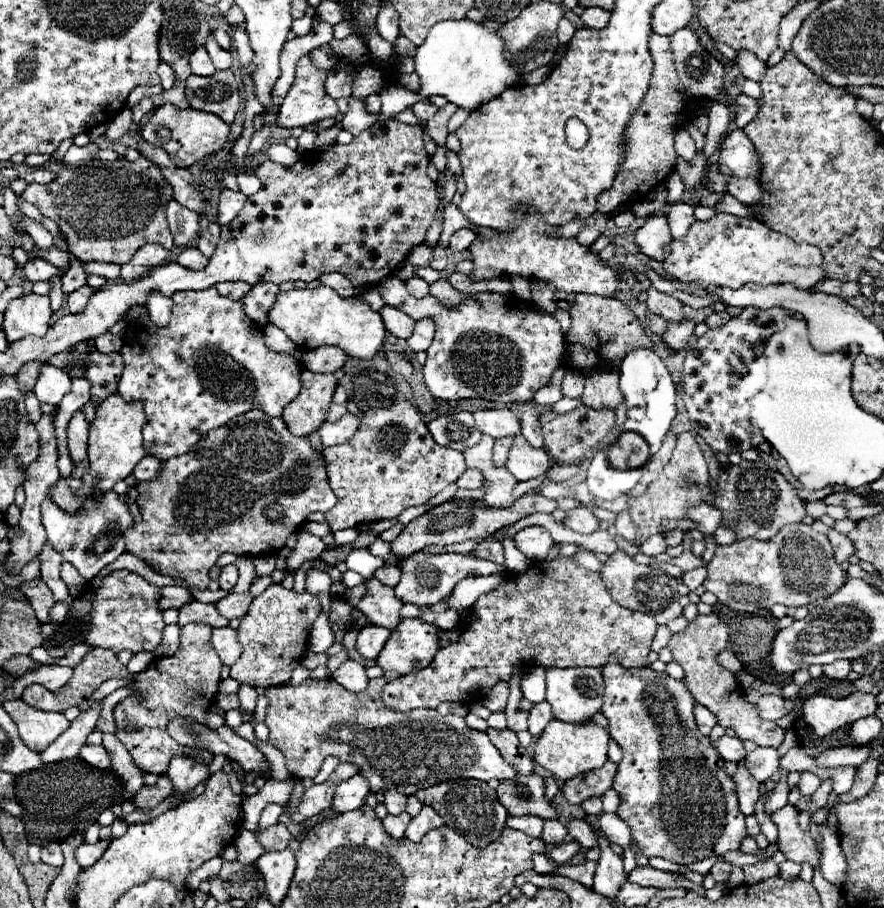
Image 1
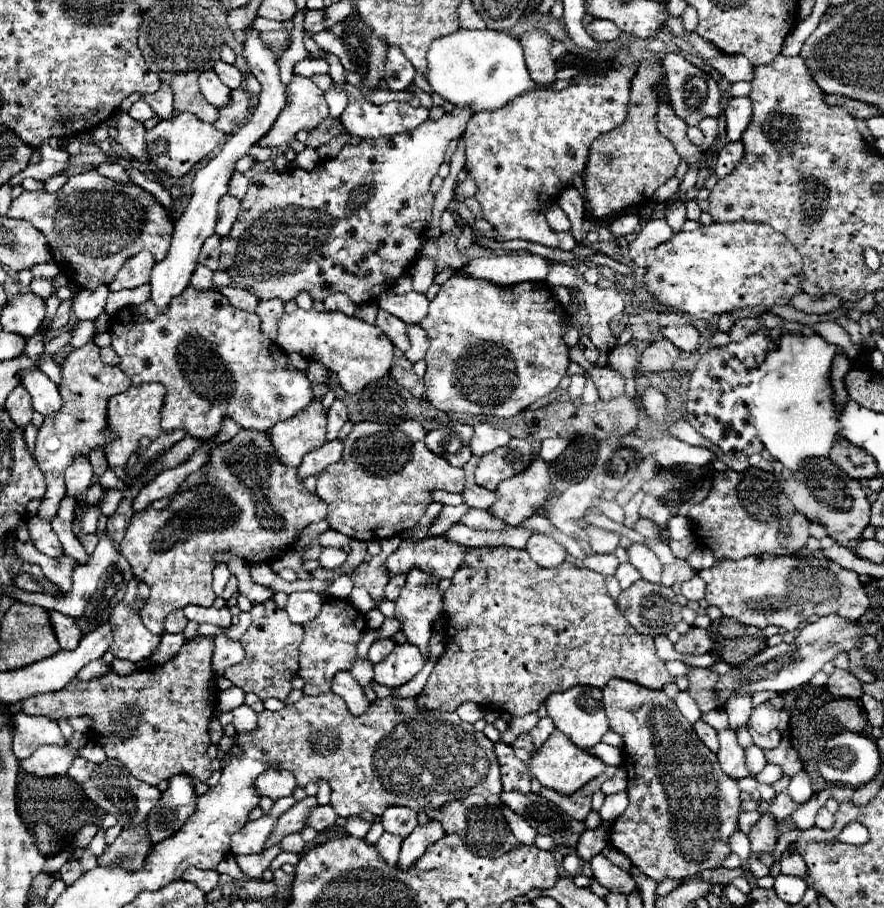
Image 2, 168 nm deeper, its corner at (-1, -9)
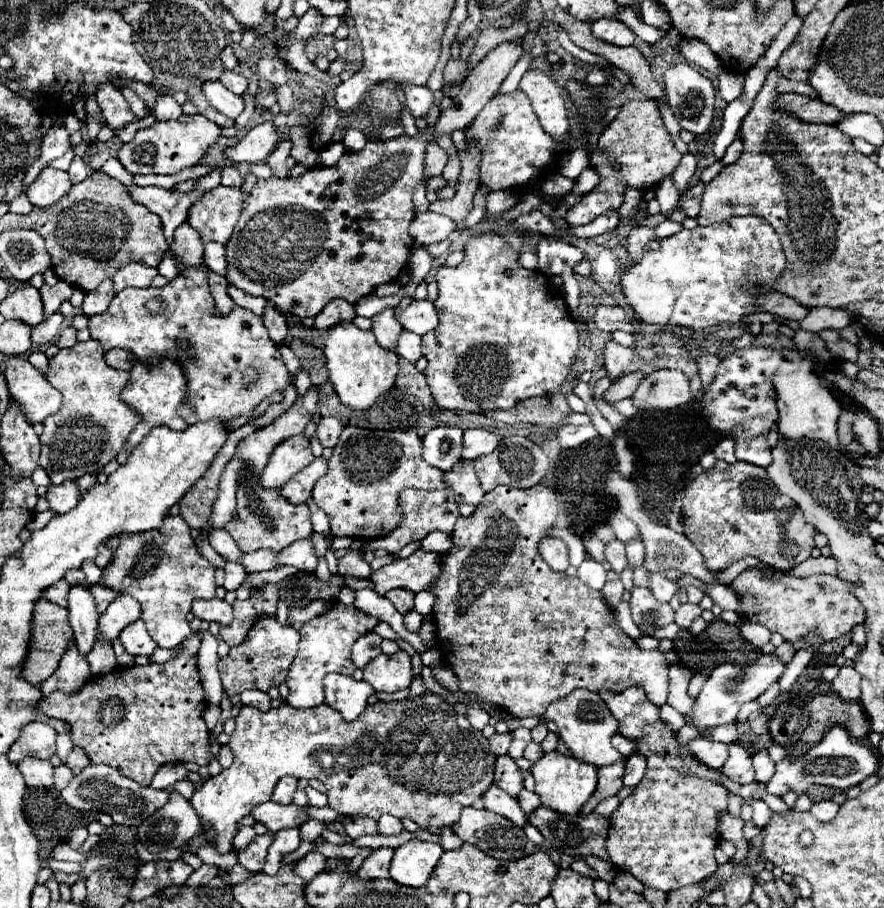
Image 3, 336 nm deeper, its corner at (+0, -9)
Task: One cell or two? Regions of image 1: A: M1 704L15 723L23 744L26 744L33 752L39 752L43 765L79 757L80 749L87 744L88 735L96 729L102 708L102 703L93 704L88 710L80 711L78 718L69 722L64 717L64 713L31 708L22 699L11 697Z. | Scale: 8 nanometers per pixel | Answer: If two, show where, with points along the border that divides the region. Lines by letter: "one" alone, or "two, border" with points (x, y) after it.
A: two, border (71, 722), (52, 743), (49, 743), (39, 753)

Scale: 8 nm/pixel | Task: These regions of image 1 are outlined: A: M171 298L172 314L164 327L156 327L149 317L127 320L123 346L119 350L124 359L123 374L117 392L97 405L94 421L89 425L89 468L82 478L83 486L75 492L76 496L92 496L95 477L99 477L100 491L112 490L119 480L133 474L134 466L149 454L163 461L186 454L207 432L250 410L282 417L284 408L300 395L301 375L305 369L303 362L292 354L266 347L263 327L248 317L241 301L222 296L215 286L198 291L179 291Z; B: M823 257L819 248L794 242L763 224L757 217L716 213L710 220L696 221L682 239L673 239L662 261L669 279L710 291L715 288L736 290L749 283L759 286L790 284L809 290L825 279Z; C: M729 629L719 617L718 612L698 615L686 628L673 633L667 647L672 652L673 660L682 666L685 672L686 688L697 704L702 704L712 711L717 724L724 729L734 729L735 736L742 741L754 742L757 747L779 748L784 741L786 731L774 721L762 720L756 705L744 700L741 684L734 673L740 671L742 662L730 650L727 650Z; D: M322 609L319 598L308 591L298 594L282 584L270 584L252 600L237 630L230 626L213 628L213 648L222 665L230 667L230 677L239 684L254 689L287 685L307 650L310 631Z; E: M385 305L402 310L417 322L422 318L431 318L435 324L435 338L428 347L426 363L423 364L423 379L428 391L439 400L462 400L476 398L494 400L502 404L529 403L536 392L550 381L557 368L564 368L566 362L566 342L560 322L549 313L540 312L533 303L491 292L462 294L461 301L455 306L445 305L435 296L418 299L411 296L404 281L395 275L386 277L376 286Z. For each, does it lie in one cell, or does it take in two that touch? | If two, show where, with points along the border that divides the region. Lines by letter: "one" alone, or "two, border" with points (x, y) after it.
A: two, border (117, 391), (127, 402), (141, 402), (146, 421), (141, 428), (142, 445), (149, 453)
B: one
C: two, border (726, 649), (722, 649), (714, 658), (733, 673)
D: two, border (237, 630), (237, 638), (242, 650), (231, 666)
E: one

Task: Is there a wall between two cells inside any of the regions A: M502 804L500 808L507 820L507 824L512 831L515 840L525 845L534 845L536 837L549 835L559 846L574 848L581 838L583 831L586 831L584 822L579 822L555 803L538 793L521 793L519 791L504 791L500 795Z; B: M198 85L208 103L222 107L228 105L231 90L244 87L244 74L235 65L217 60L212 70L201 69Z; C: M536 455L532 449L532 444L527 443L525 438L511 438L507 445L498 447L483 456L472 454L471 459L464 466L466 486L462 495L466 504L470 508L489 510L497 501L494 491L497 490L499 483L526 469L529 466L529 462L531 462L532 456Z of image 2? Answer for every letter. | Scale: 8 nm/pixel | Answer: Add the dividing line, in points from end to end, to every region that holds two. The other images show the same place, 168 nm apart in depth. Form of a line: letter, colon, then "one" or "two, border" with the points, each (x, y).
A: two, border (502, 804), (519, 814), (538, 833)
B: two, border (212, 70), (221, 81), (232, 89)
C: two, border (480, 456), (474, 471), (474, 479), (493, 492)

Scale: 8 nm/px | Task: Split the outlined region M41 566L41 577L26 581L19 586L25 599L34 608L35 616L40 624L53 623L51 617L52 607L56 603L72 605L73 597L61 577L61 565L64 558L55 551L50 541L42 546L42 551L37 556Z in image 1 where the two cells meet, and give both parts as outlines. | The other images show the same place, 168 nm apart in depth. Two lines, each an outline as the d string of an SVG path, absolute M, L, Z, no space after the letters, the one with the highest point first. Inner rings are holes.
M46 541L42 546L42 551L37 556L41 566L41 580L44 581L47 588L50 588L52 595L57 603L72 605L73 597L61 577L61 565L64 558L59 552L55 551L50 541Z
M41 577L22 583L19 590L34 608L35 616L40 621L40 624L53 623L51 610L57 600L52 595L50 588L47 588L44 581L41 580Z

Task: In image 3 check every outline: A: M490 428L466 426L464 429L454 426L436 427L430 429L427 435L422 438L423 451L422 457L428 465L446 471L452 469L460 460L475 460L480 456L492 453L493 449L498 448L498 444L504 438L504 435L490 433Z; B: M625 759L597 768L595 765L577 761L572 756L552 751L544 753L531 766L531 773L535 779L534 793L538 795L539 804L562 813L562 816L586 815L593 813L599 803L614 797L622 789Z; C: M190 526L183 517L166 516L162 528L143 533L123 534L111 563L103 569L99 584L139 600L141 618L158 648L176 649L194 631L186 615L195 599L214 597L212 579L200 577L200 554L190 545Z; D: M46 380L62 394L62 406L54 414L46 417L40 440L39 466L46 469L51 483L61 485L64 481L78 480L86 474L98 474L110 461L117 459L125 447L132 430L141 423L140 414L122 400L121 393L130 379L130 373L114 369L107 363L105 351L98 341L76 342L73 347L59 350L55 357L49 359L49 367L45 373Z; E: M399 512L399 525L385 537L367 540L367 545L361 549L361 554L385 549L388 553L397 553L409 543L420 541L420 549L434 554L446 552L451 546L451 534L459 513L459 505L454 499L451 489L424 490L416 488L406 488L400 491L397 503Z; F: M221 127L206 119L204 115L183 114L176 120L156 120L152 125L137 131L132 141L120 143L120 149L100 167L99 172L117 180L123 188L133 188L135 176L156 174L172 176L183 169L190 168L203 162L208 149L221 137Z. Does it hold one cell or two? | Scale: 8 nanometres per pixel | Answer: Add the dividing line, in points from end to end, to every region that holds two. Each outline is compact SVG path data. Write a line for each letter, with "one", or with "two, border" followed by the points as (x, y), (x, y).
A: two, border (464, 429), (462, 431), (461, 459)
B: two, border (597, 768), (594, 791), (581, 807), (581, 813)
C: one
D: one
E: two, border (450, 534), (443, 531), (432, 531), (419, 540)
F: two, border (114, 154), (117, 160), (134, 176)

